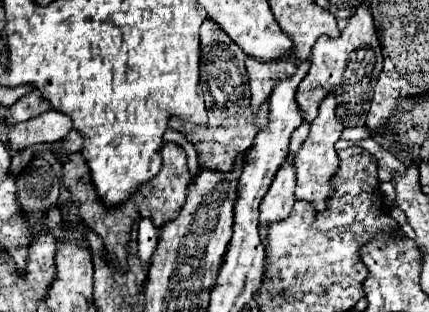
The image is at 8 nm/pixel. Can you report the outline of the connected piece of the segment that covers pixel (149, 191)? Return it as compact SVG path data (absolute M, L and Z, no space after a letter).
M164 143L158 153L162 157L162 167L160 167L158 175L154 179L138 185L138 191L132 193L124 203L120 203L116 207L108 207L106 203L102 203L98 199L98 191L96 191L96 187L92 183L88 165L86 165L86 161L84 161L84 157L82 157L80 151L72 153L70 159L68 159L68 163L66 163L68 169L64 169L64 185L72 193L72 203L78 207L84 223L94 233L98 233L104 239L106 253L110 255L114 267L116 265L118 267L126 265L126 245L130 241L130 229L132 229L132 223L136 219L152 217L154 223L160 227L168 219L174 219L176 213L182 209L182 205L186 201L186 187L188 187L188 183L192 179L190 179L188 167L186 167L186 153L184 153L184 149L180 145L176 145L176 143Z

